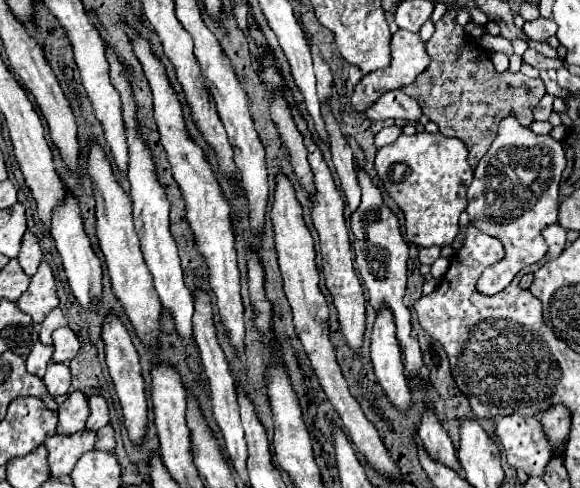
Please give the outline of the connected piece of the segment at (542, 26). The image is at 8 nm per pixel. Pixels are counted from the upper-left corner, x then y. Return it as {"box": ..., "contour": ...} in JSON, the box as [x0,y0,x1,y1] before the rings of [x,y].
{"box":[524,18,556,42],"contour":[[[538,18],[534,22],[526,22],[524,34],[534,42],[548,42],[548,38],[552,38],[556,34],[556,22],[544,20],[544,18]]]}

